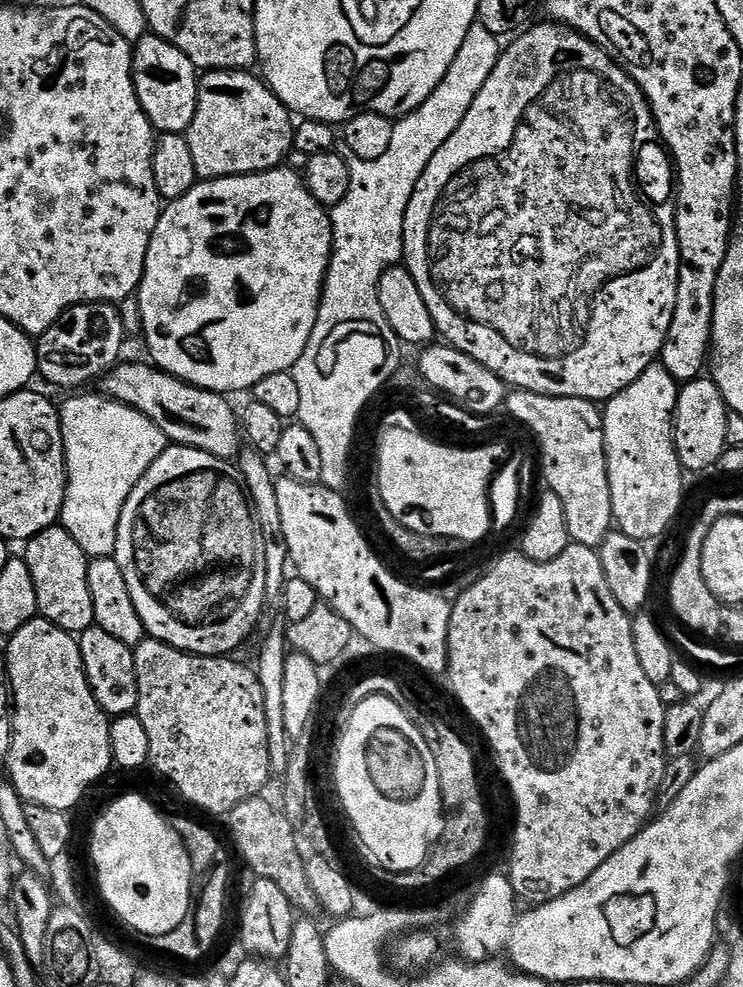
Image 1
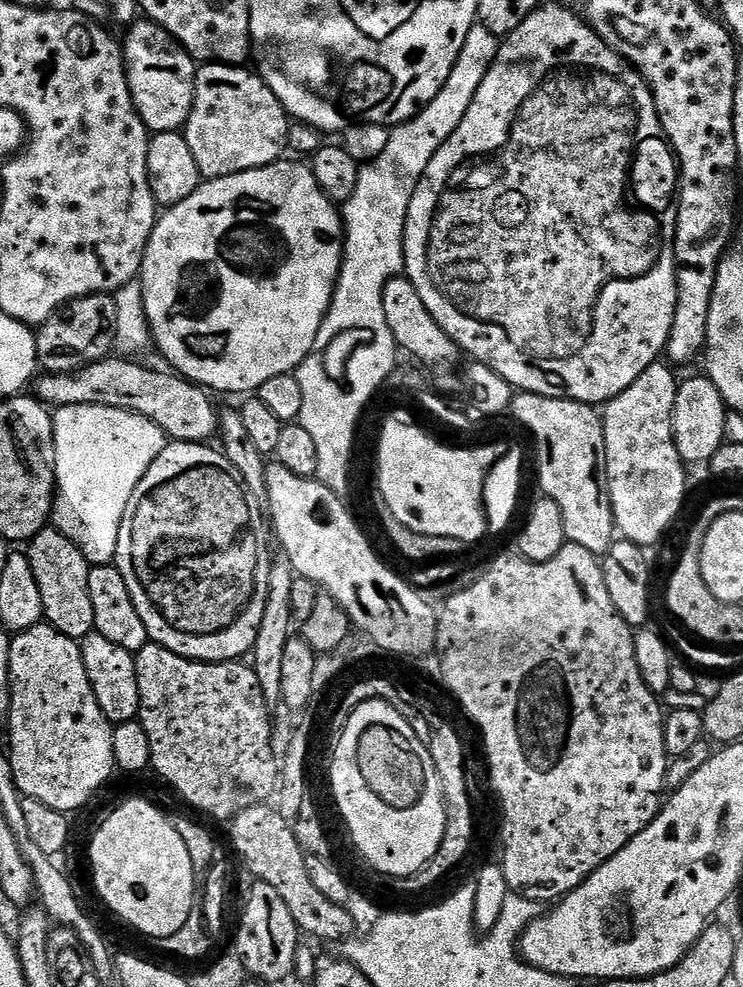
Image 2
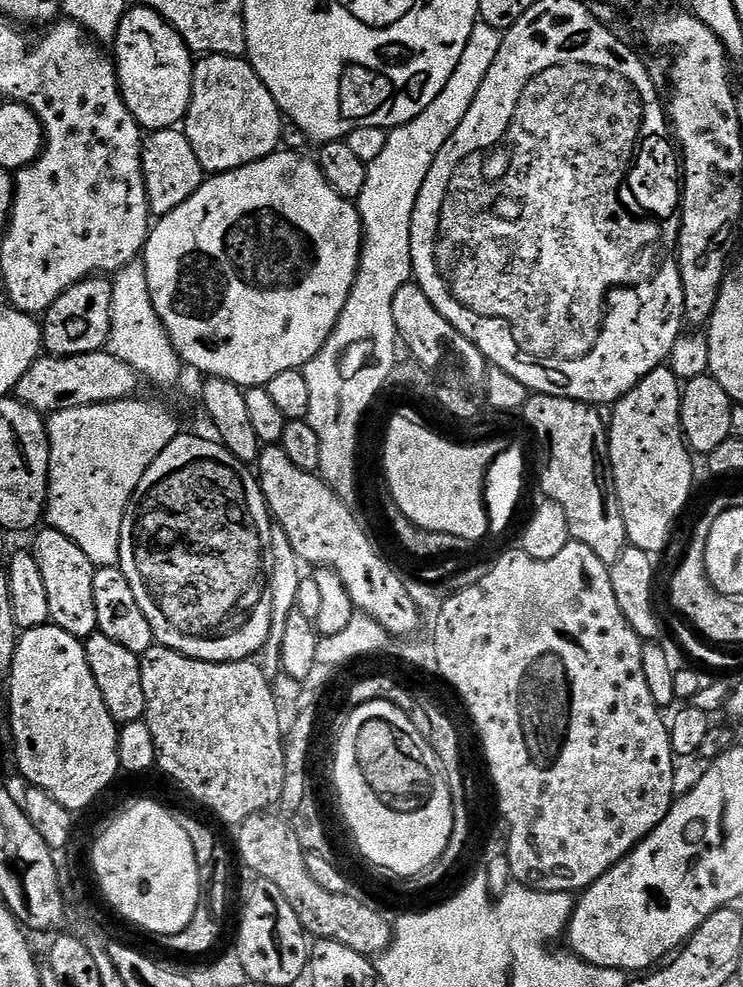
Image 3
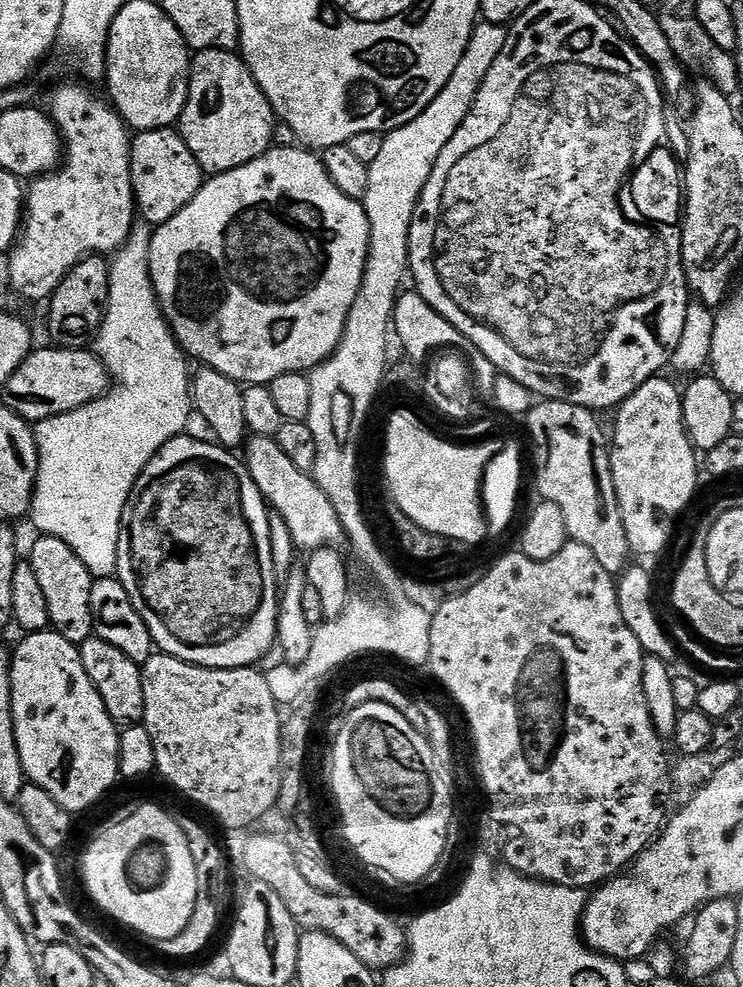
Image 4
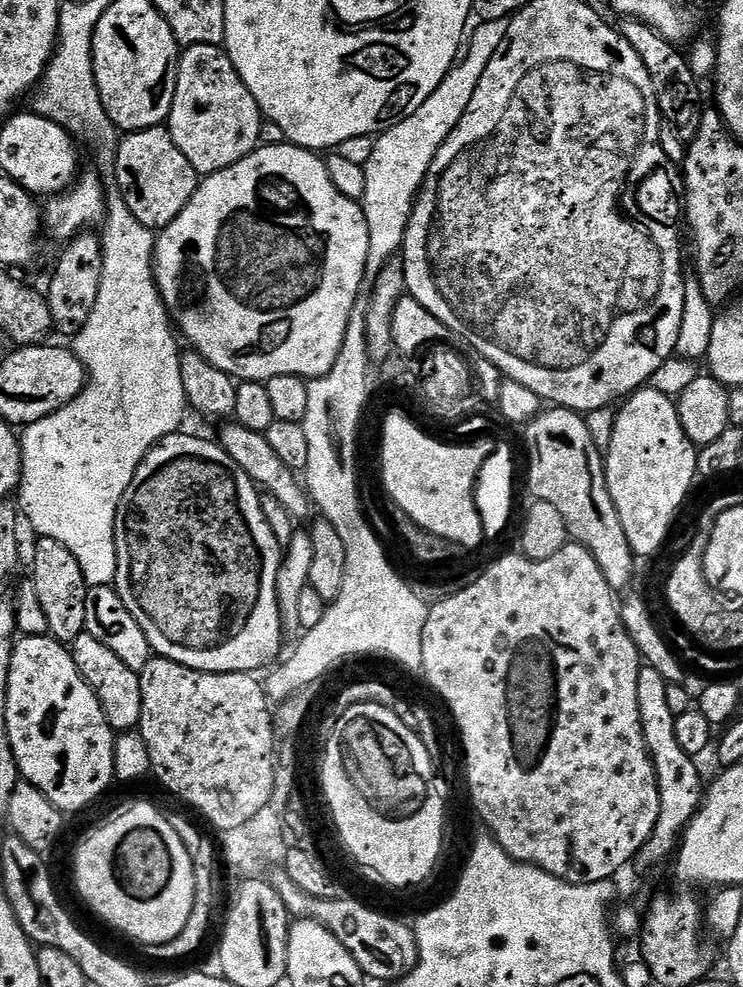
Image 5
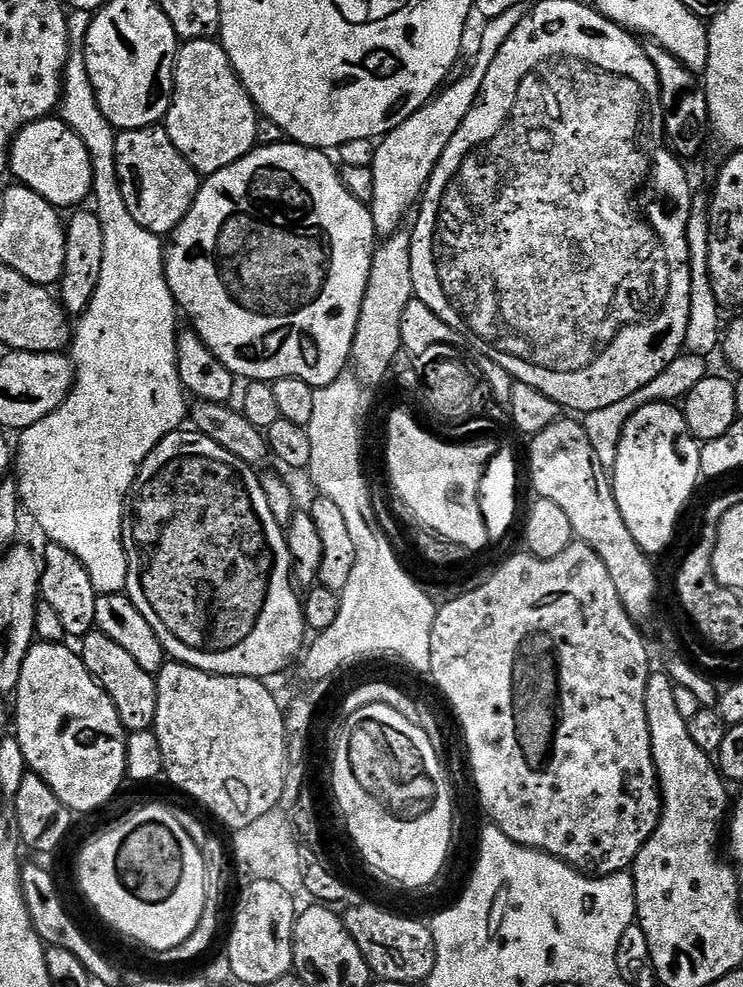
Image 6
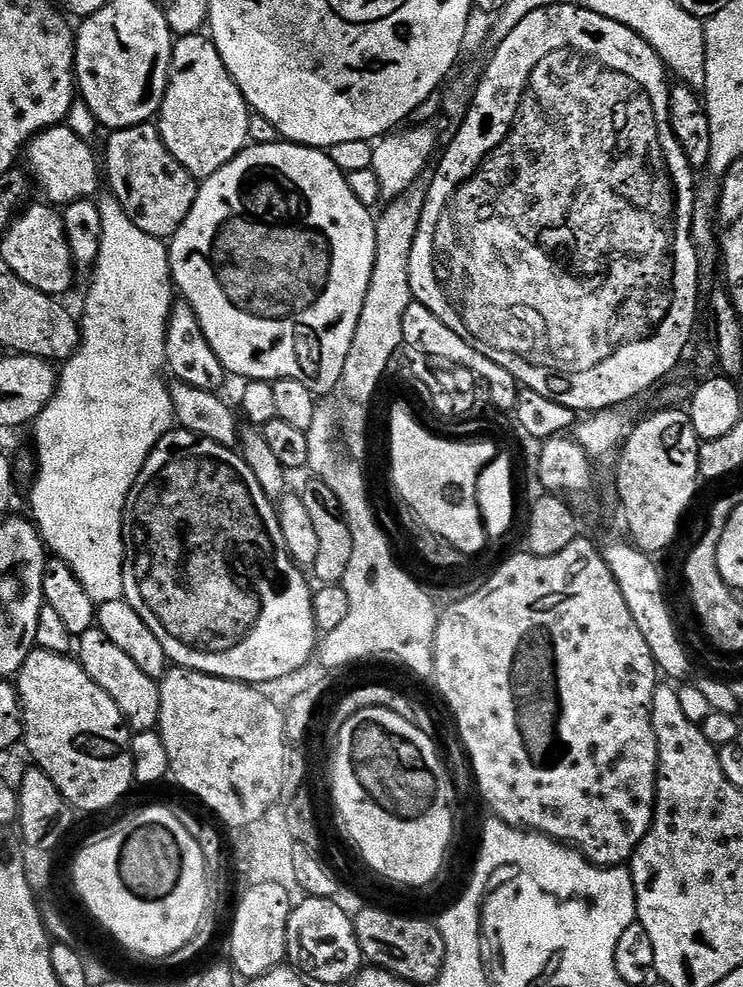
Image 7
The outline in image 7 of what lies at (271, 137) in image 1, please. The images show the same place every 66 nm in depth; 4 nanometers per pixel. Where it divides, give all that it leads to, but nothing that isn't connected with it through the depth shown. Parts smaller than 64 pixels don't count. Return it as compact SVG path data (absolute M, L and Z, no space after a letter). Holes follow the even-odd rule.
M207 35L181 36L172 45L168 89L158 113L160 141L198 182L210 179L238 153L249 147L249 109L242 90L226 70Z

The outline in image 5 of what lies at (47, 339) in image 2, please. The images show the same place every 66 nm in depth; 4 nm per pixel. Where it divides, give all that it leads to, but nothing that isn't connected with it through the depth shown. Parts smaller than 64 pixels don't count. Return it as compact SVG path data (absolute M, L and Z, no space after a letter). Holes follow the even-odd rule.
M81 234L67 241L64 253L52 272L52 281L46 287L48 305L52 314L52 327L57 333L75 337L76 333L90 322L94 302L98 302L98 286L102 286L102 262L104 261L104 241L96 234Z

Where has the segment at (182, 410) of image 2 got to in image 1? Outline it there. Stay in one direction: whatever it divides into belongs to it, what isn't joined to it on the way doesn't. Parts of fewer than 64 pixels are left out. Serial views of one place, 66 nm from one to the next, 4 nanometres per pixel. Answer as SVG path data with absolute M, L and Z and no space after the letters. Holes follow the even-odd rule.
M121 362L107 376L103 377L103 384L103 395L110 400L118 401L119 404L125 404L142 414L146 414L146 418L150 418L150 422L154 422L154 426L162 429L173 445L197 448L206 454L214 454L219 460L227 460L229 462L235 461L239 457L242 451L242 424L238 419L237 409L235 412L224 401L227 399L221 393L211 392L205 388L196 388L192 384L187 384L185 380L179 380L170 374L160 371L159 368L148 362L145 362L145 364Z

